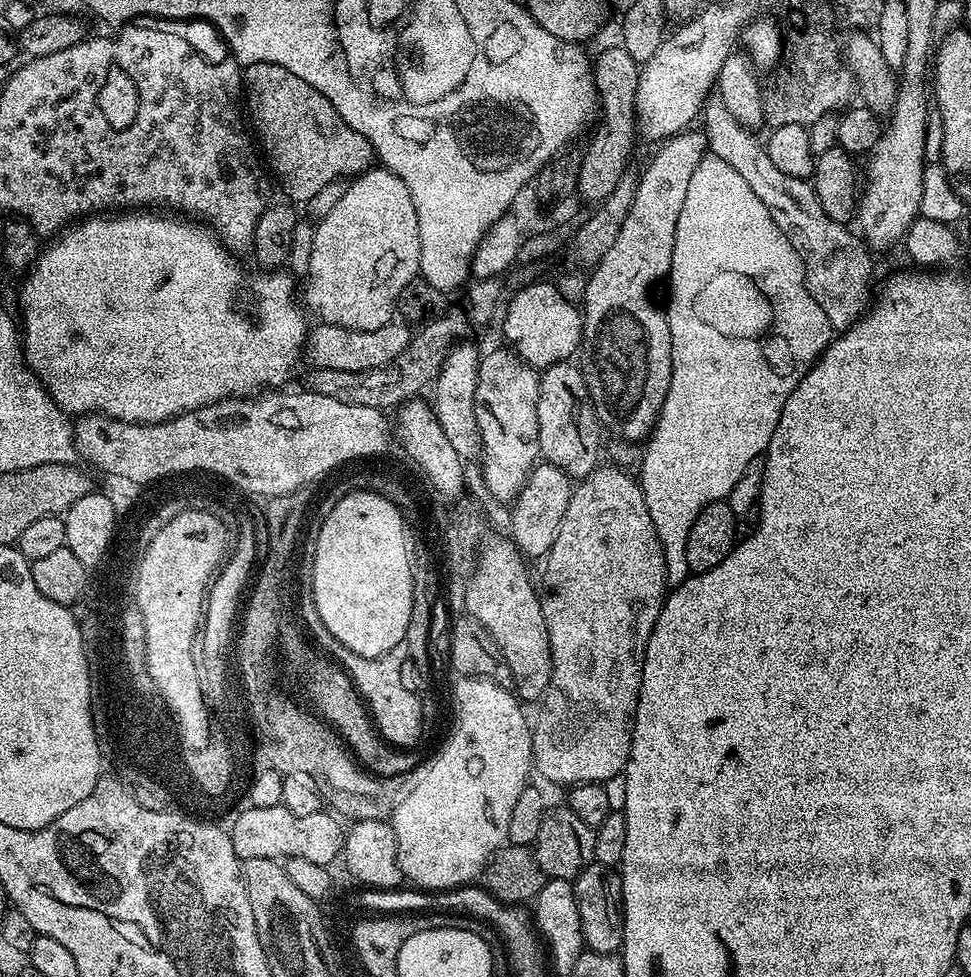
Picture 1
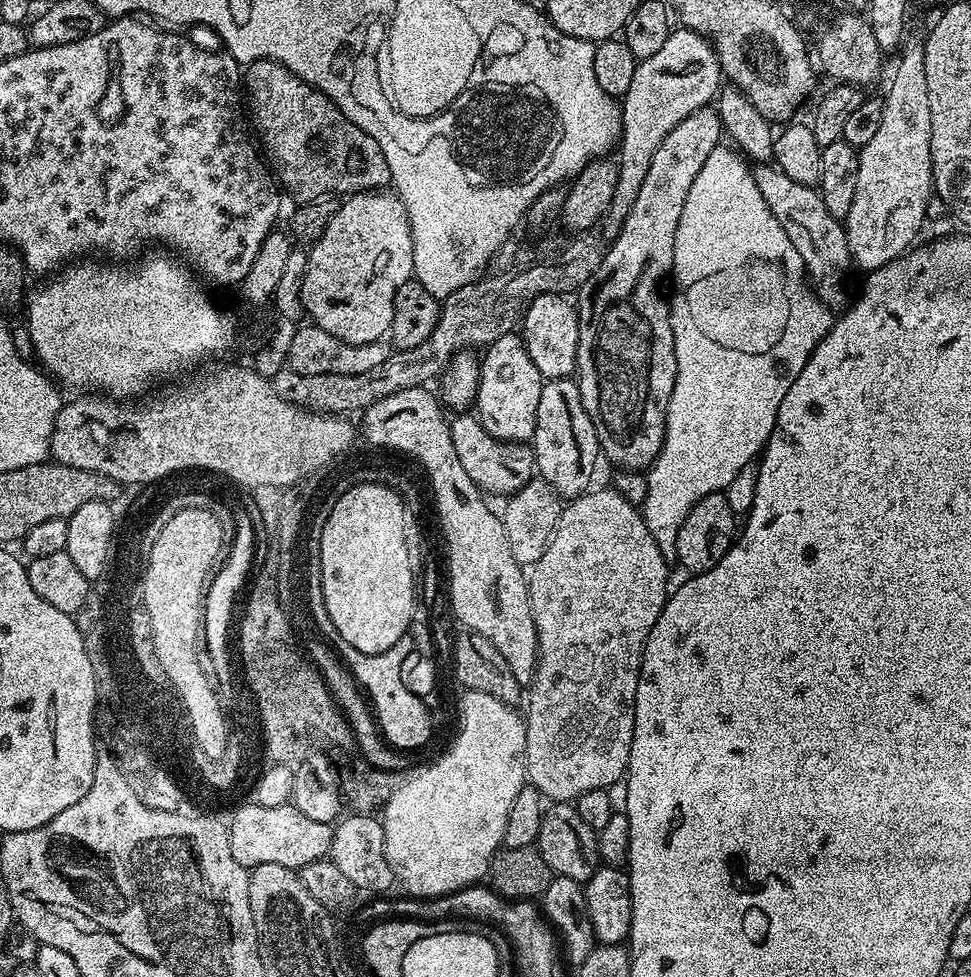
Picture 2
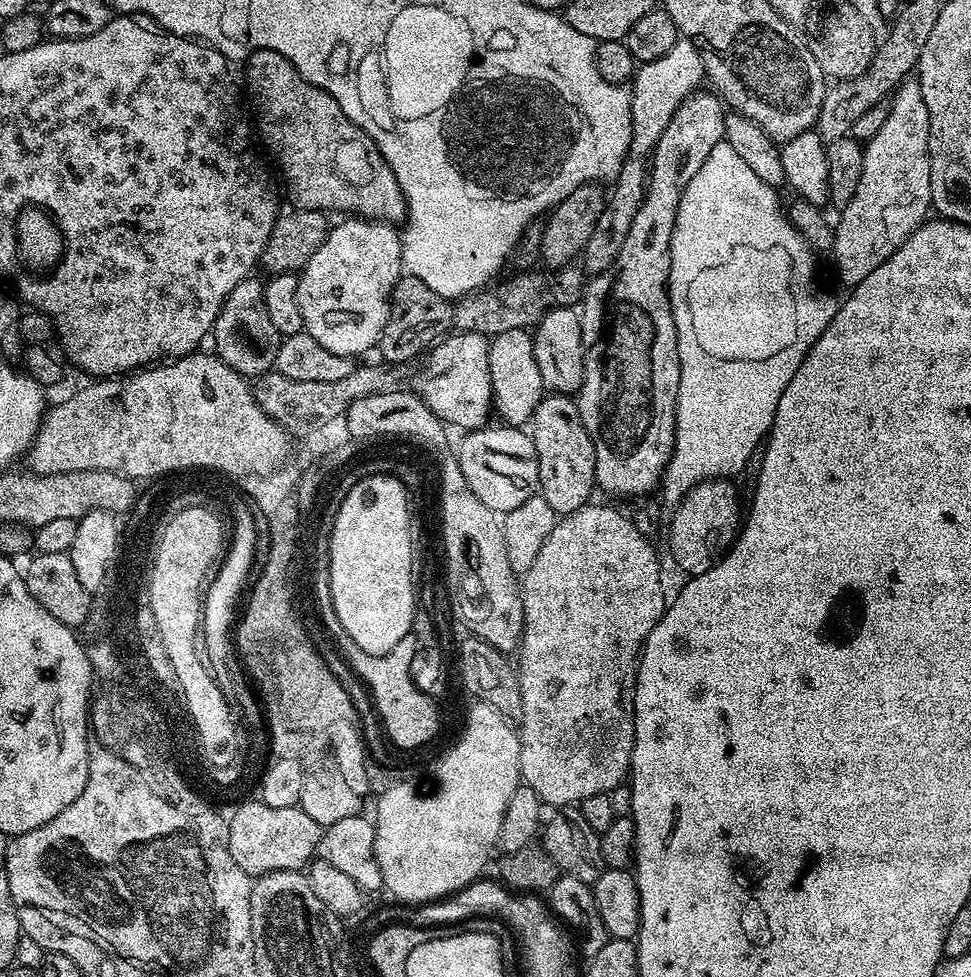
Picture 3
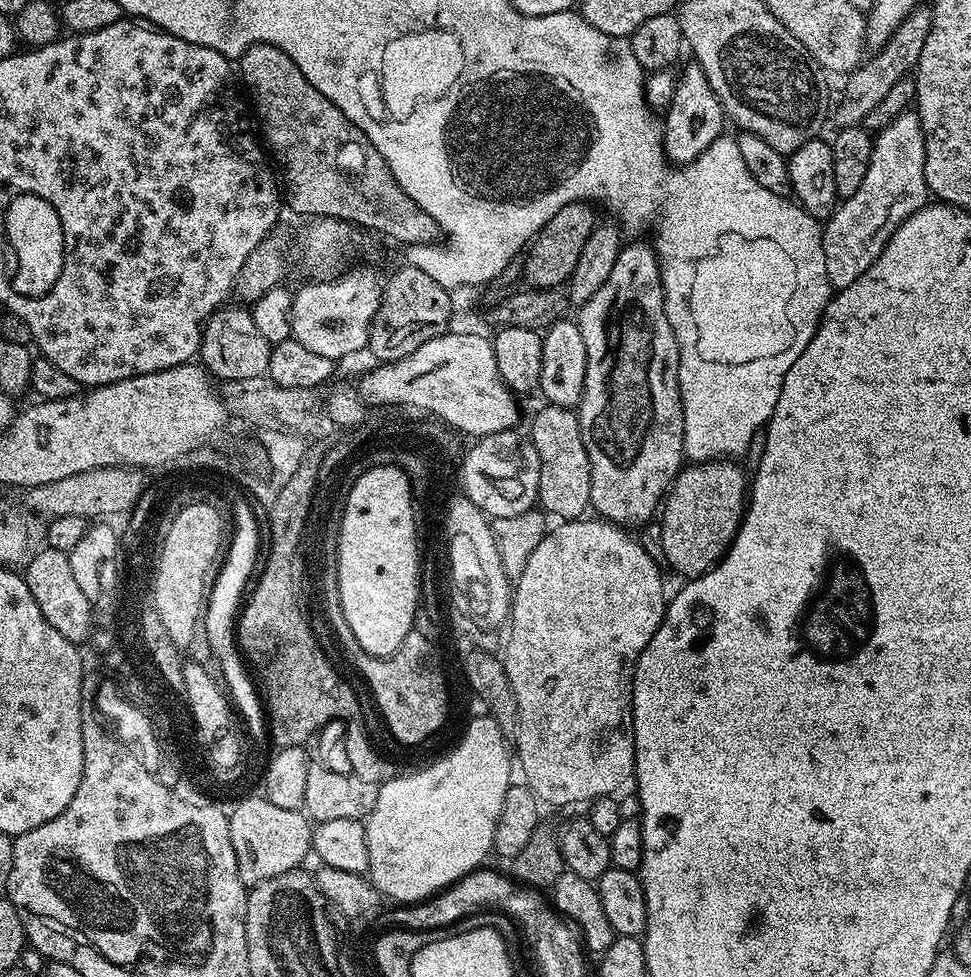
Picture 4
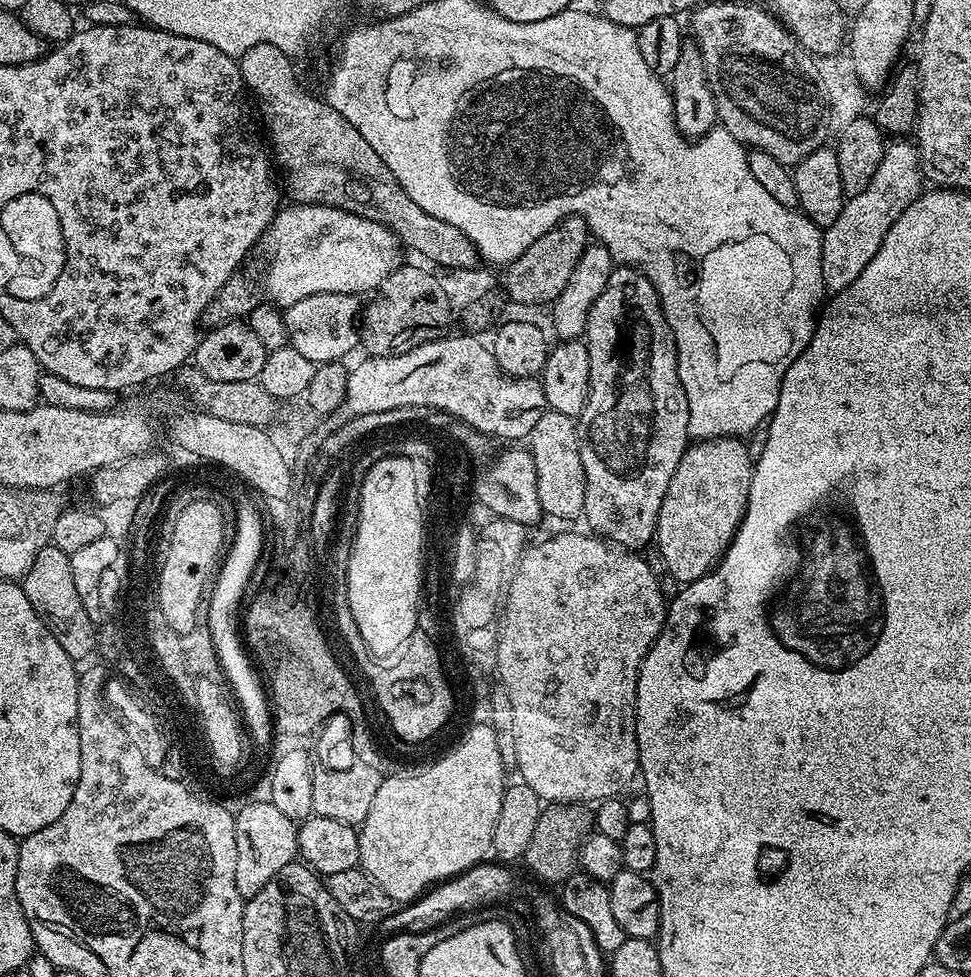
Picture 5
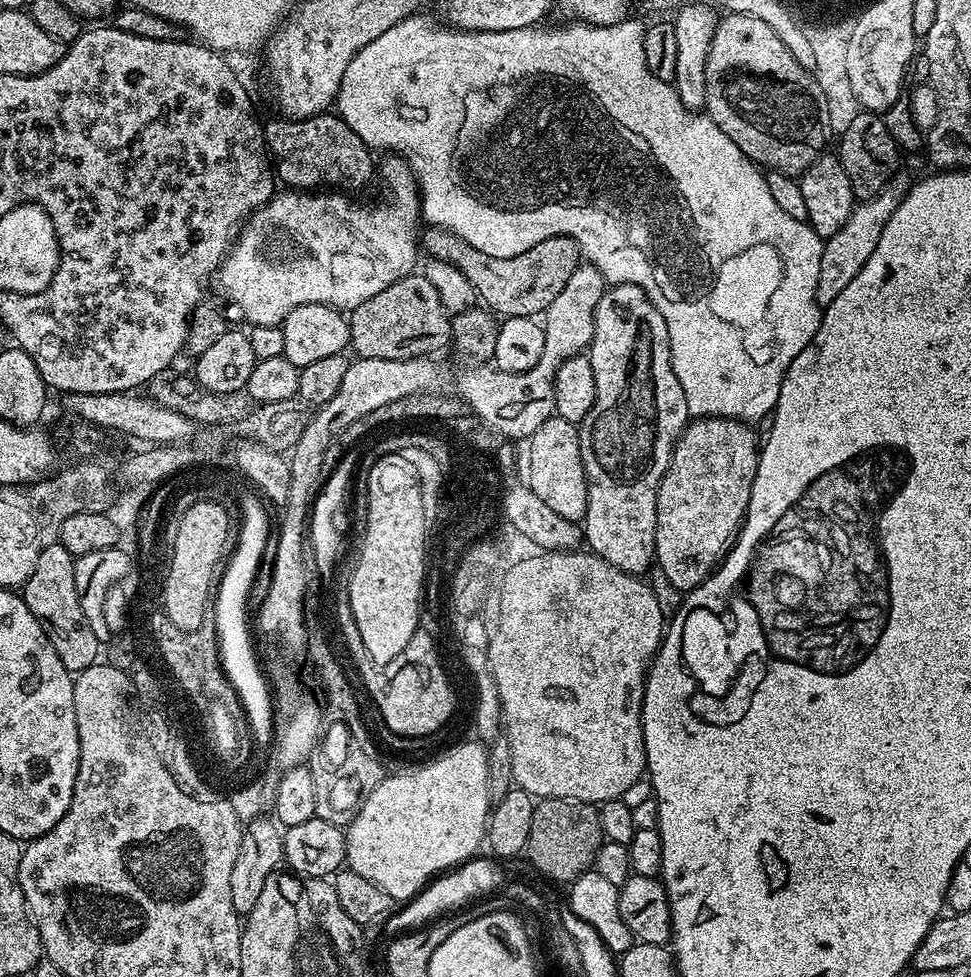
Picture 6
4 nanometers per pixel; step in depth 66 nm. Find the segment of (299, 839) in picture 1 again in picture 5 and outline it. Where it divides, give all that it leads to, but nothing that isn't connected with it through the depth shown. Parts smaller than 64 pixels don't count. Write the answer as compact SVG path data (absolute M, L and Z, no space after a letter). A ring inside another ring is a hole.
M261 798L256 800L253 804L251 802L245 803L240 813L236 818L236 841L238 842L238 862L234 862L234 882L238 886L238 894L245 898L258 894L258 890L262 890L262 886L266 886L266 882L270 882L270 878L274 878L274 874L278 874L286 865L293 863L298 856L298 824L297 821L286 818L286 814L281 814L278 810L278 806L274 806L271 800L267 798Z

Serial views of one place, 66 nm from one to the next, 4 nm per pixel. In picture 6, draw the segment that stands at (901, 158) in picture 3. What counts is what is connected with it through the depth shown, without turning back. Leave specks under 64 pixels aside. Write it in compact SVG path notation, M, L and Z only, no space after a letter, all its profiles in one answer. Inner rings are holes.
M893 178L889 180L877 196L857 203L853 207L850 218L846 218L846 226L838 230L838 234L827 237L824 240L822 250L822 266L818 266L818 290L816 291L816 301L821 306L826 306L850 286L850 281L856 277L858 270L866 266L866 258L874 254L874 246L878 246L878 238L882 238L882 230L886 222L890 222L890 214L902 202L902 198L910 187L909 181Z

